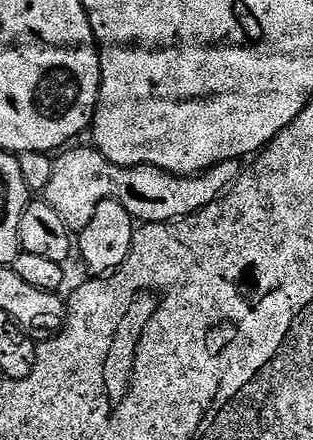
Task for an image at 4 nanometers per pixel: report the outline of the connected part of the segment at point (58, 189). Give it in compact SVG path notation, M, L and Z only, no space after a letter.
M95 147L71 149L61 152L53 160L54 175L50 175L46 200L54 211L58 211L58 215L62 215L66 227L73 231L82 230L86 223L90 223L98 203L117 198L122 207L130 211L133 219L140 223L177 221L180 217L189 217L223 197L236 184L242 172L240 161L223 161L199 175L181 175L167 173L153 165L115 165Z

